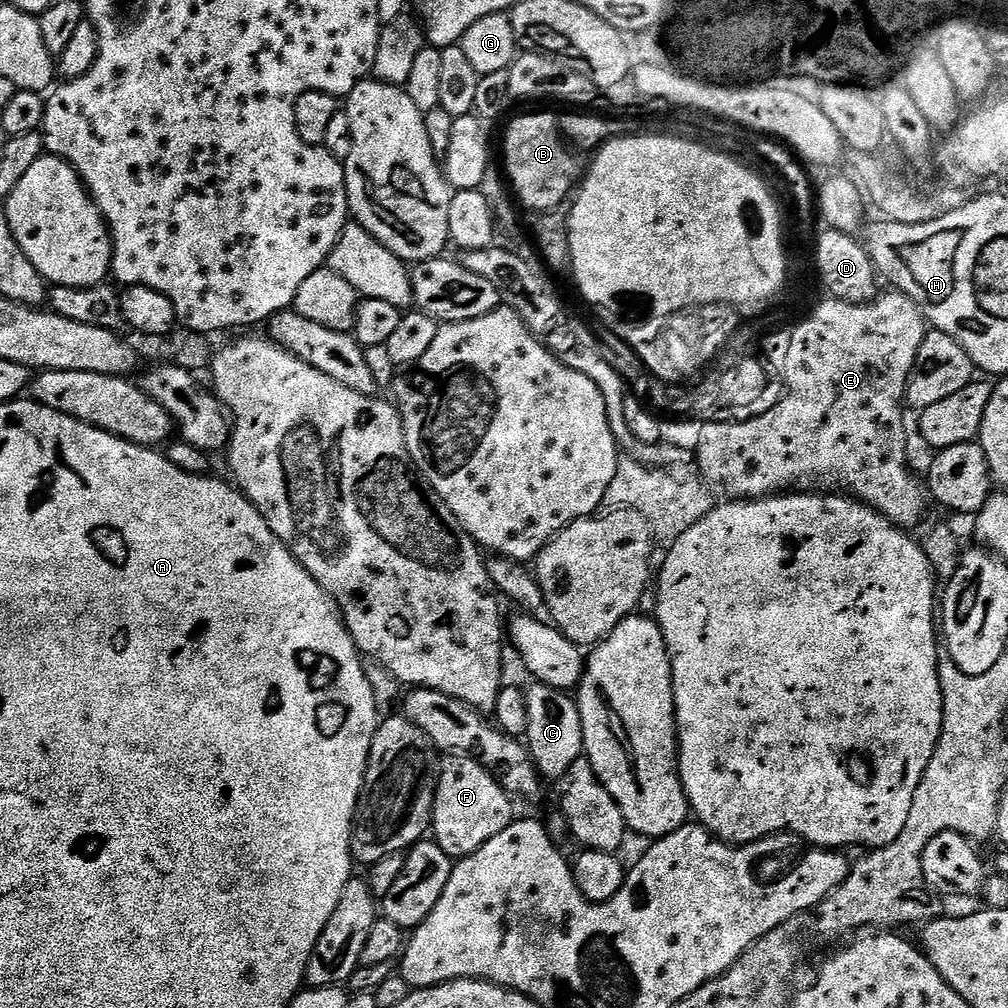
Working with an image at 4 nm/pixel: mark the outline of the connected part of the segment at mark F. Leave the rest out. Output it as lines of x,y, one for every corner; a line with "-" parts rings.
448,754
443,757
436,777
430,832
446,855
459,858
474,854
474,850
490,842
494,834
502,834
502,830
512,824
512,800
504,793
499,782
489,769
477,760
471,760
469,756

